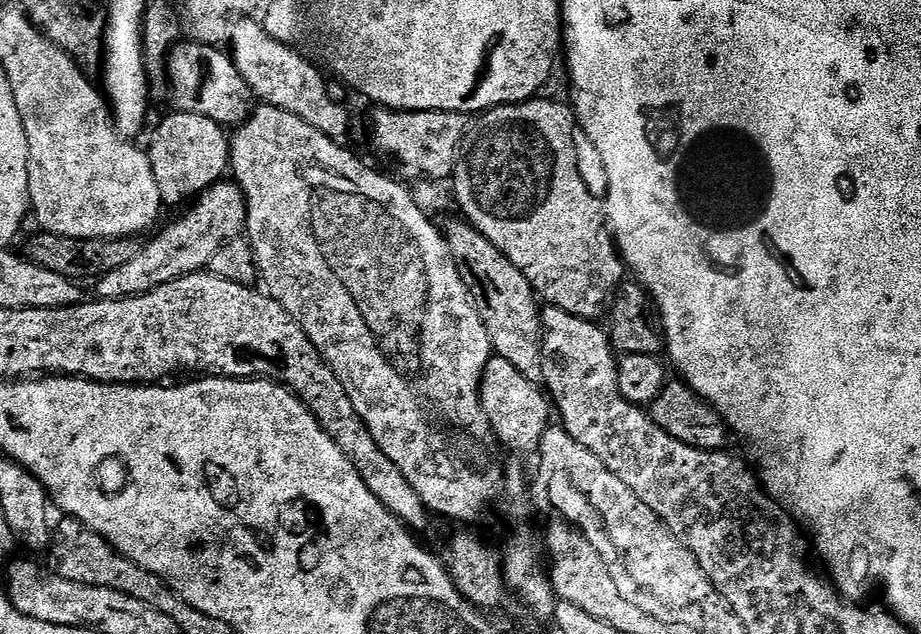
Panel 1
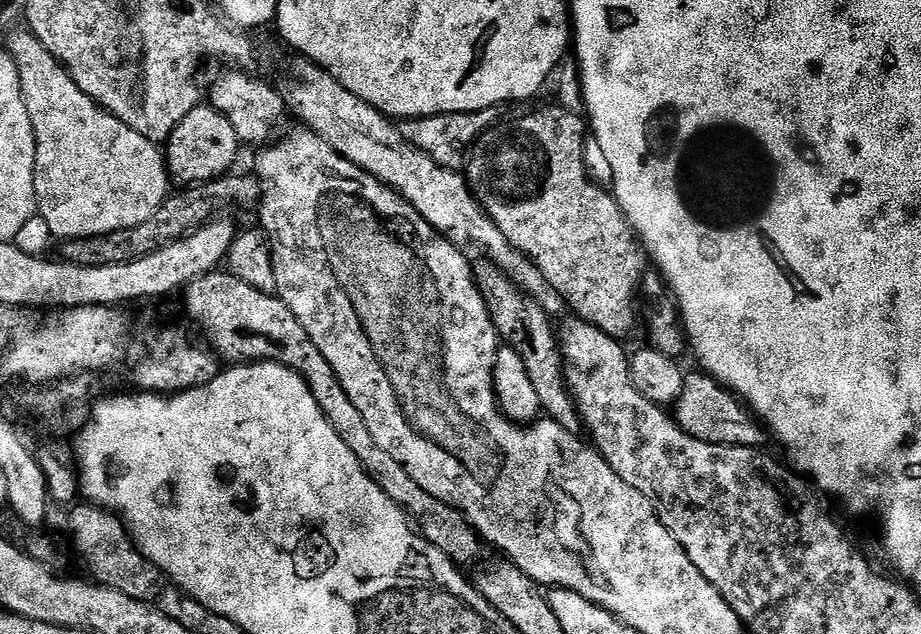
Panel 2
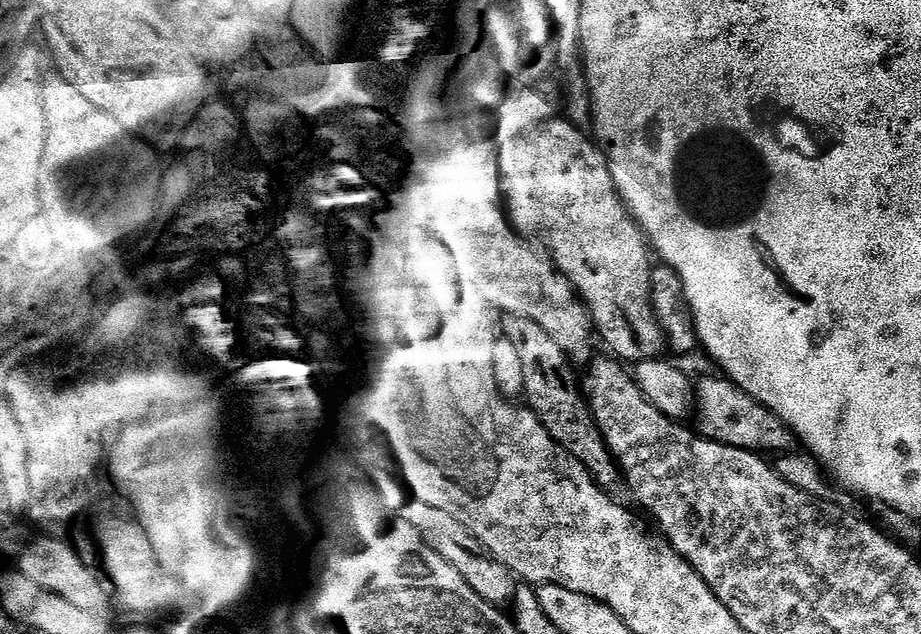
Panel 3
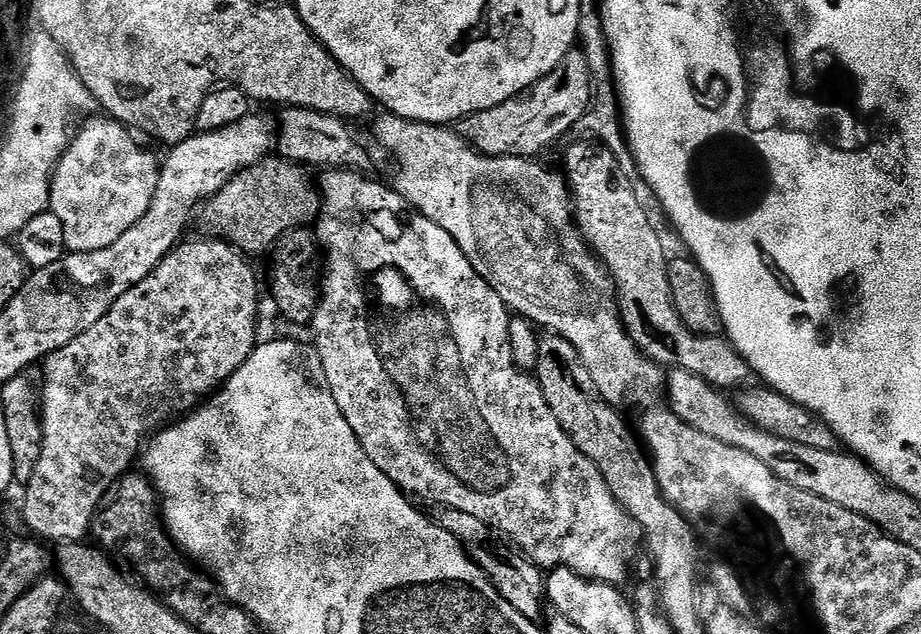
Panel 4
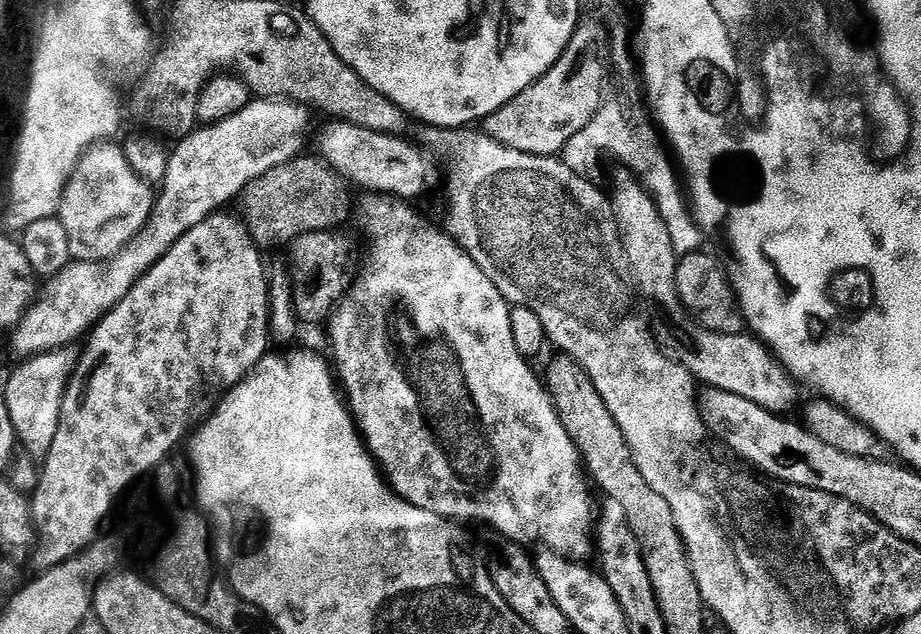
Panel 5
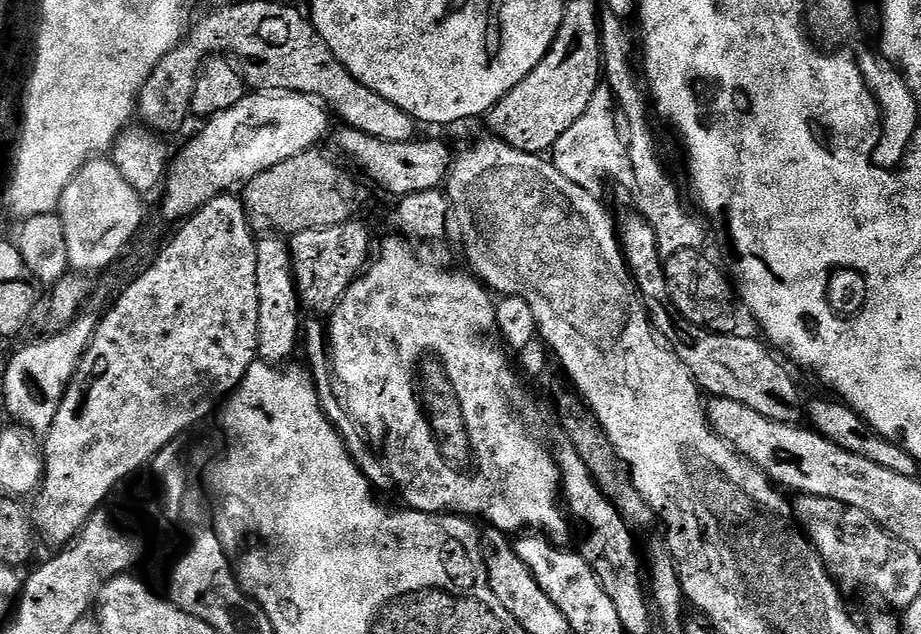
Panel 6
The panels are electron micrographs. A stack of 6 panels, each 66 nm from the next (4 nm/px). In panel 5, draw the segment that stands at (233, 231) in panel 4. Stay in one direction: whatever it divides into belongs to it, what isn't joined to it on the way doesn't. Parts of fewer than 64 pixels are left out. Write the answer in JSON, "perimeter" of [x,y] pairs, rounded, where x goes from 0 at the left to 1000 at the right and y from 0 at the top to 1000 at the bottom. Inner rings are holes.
{"perimeter":[[[326,243],[319,252],[298,262],[298,268],[289,268],[289,274],[267,292],[258,311],[258,341],[270,379],[283,394],[307,393],[333,366],[357,364],[369,334],[368,289],[365,273],[339,243]]]}

